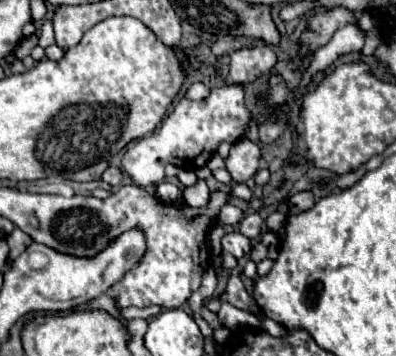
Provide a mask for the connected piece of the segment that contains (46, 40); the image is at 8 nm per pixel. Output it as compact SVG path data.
M44 20L42 24L42 34L40 34L40 46L48 48L54 44L54 28L52 28L52 20Z

